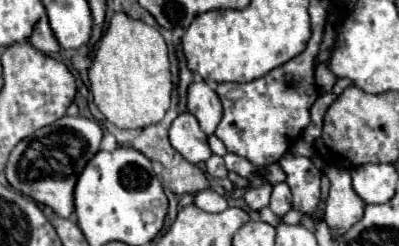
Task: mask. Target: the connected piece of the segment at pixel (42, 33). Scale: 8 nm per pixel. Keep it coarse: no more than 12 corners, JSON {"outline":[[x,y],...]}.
{"outline":[[46,16],[38,20],[30,42],[34,48],[54,54],[60,50]]}

